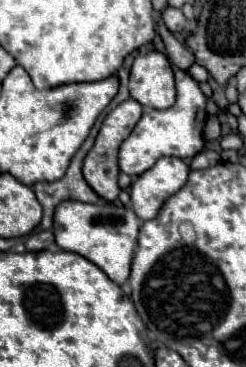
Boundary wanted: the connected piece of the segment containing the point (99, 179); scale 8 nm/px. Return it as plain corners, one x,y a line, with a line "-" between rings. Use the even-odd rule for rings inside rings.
126,100
126,102
120,102
102,122
102,128
96,136
96,142
92,146
92,150
88,152
86,160
84,160
84,178
86,182
96,190
98,196
102,196
106,202
116,202
118,194
120,194
120,188
118,188
118,148
120,144
124,142
124,138
132,132
132,128
136,126
136,122
140,120
142,116
142,106
136,102
136,100

